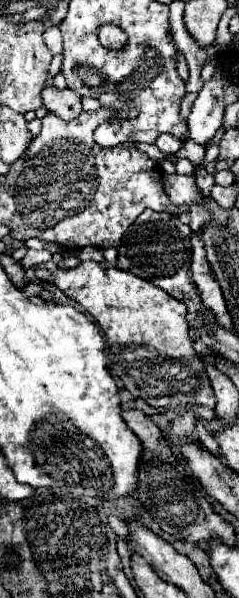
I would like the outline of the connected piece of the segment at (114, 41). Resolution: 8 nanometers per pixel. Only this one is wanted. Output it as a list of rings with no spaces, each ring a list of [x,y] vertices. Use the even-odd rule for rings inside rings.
[[[106,23],[100,27],[98,39],[106,49],[120,49],[128,41],[128,35],[120,27],[114,27],[114,23]]]

